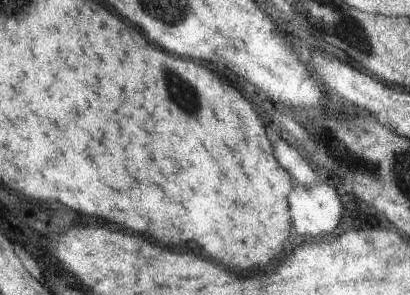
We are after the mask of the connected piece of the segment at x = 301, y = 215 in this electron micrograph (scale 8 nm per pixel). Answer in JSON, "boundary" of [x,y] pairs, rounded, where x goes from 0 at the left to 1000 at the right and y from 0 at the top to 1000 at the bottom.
{"boundary":[[[776,614],[756,641],[727,634],[702,681],[717,783],[732,803],[776,810],[800,797],[824,763],[834,729],[820,641],[795,614]]]}

